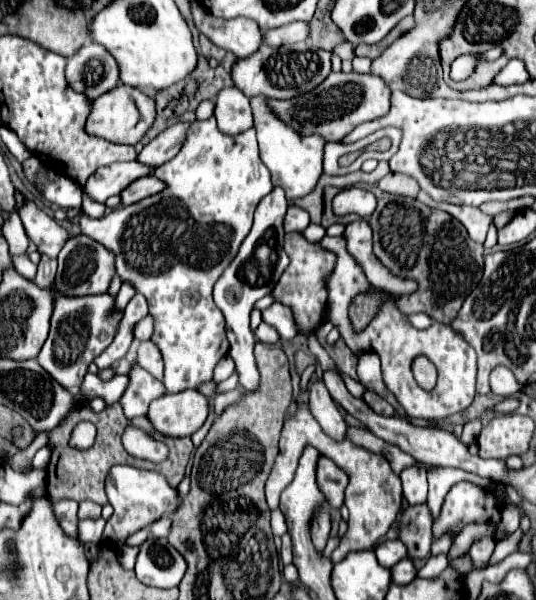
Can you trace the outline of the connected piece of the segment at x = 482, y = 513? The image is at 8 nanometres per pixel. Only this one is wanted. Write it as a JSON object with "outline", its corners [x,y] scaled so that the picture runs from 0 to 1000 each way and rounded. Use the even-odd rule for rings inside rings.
{"outline":[[[875,802],[849,805],[823,845],[823,858],[808,868],[808,892],[830,885],[853,892],[871,872],[927,872],[938,838],[916,818],[905,818]]]}

